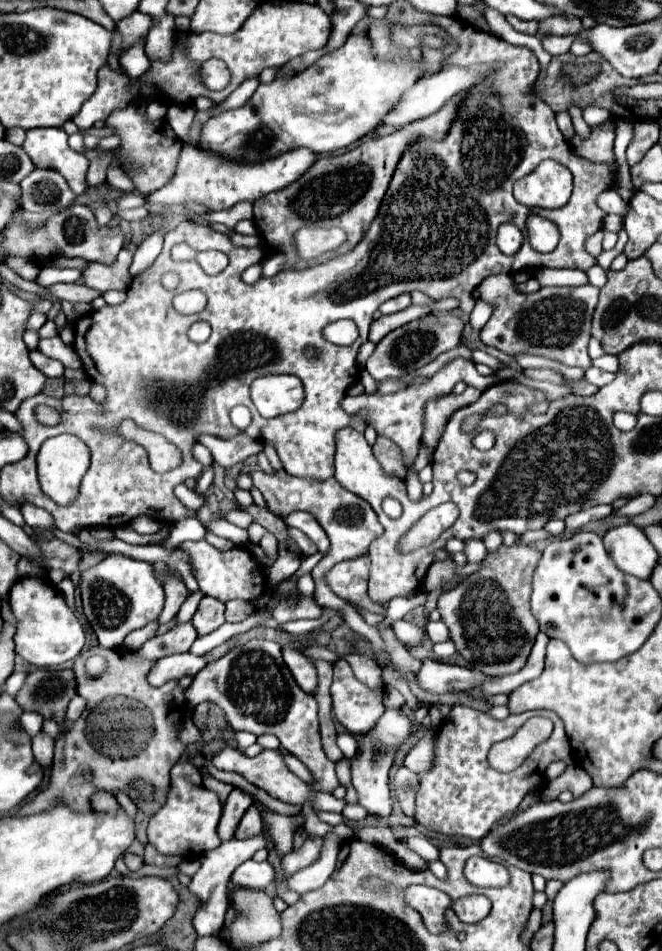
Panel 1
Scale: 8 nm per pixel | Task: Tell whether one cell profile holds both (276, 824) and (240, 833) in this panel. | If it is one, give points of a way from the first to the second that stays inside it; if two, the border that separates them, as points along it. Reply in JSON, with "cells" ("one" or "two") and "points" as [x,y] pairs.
{"cells":"two","points":[[254,803],[258,805],[258,807],[261,809],[262,817],[265,823],[265,832]]}

